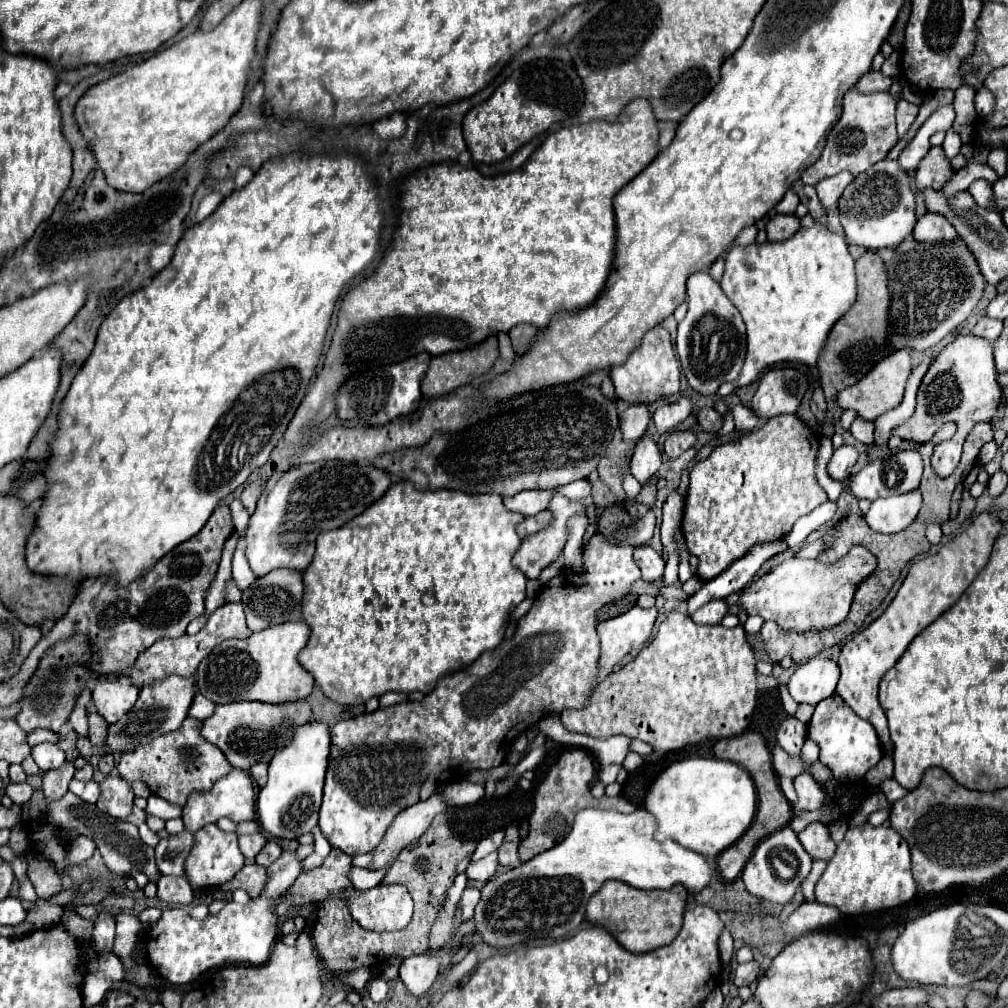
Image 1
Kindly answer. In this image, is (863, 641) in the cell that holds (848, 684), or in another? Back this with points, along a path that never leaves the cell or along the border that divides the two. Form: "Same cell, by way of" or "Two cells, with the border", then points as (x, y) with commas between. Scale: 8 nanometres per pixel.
Same cell, by way of (857, 664)

